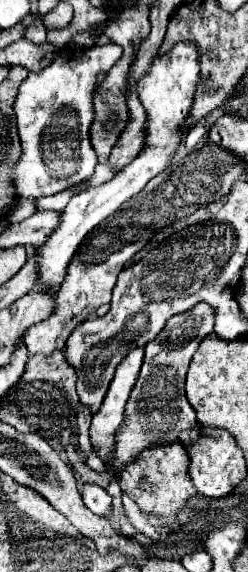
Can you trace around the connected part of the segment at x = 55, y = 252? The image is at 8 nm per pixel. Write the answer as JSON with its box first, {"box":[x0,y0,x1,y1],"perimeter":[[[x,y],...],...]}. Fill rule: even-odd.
{"box":[36,42,200,290],"perimeter":[[[178,42],[174,44],[174,48],[166,54],[160,54],[154,58],[150,70],[140,78],[138,86],[136,86],[136,92],[138,92],[138,98],[146,110],[146,128],[144,128],[144,148],[142,152],[124,168],[120,170],[110,182],[98,186],[98,188],[86,188],[82,192],[78,192],[76,196],[70,198],[68,206],[60,212],[60,220],[58,220],[58,226],[54,228],[54,232],[50,234],[50,238],[36,248],[36,262],[38,262],[38,286],[40,290],[54,290],[62,284],[62,276],[70,264],[70,256],[74,256],[74,252],[78,250],[78,244],[84,240],[84,236],[94,228],[98,226],[102,220],[106,220],[108,216],[112,216],[126,200],[130,200],[134,194],[138,194],[154,176],[158,176],[168,164],[170,164],[170,158],[176,154],[178,146],[182,144],[182,138],[184,138],[184,130],[182,126],[186,124],[186,118],[190,114],[190,108],[194,104],[194,94],[196,94],[196,86],[200,82],[200,66],[198,66],[198,58],[200,58],[200,52],[198,52],[198,46],[194,42]]]}

